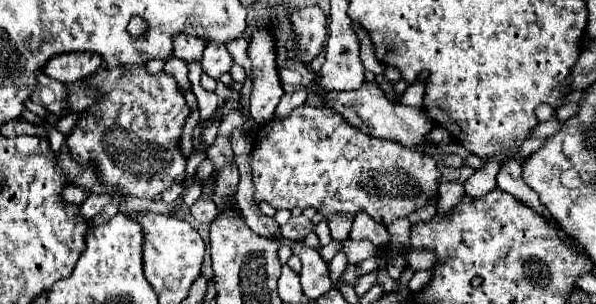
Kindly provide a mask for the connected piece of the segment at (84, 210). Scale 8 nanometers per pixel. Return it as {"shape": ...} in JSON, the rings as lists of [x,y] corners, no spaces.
{"shape":[[[92,194],[92,196],[88,196],[84,202],[82,202],[82,206],[80,206],[80,216],[84,218],[84,220],[92,220],[106,204],[110,202],[110,196],[96,196],[96,194]]]}

